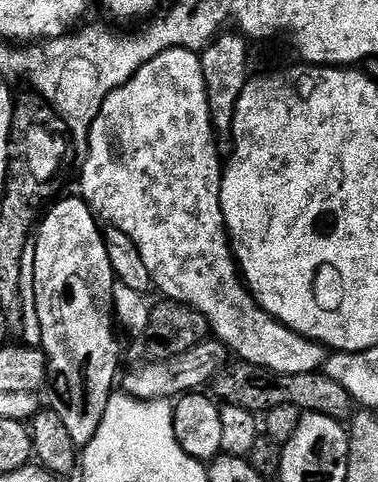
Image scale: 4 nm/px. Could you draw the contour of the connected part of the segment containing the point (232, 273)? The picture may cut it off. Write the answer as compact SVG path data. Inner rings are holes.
M194 50L161 52L153 60L149 60L149 64L145 64L145 68L137 71L126 84L114 90L105 100L103 110L97 112L97 120L93 120L85 143L87 159L83 162L81 197L87 202L97 219L119 229L137 244L137 252L141 252L141 260L145 260L145 268L149 268L152 287L156 291L160 290L163 293L160 295L164 299L180 302L201 312L201 316L205 316L210 333L222 342L238 361L247 362L250 366L259 366L262 370L272 370L275 374L313 374L322 371L329 357L328 351L318 342L293 332L285 324L281 324L276 318L266 314L255 302L255 297L247 289L247 283L243 281L235 255L231 253L231 240L227 236L225 216L221 212L221 184L223 183L225 162L224 159L219 159L219 146L215 141L217 141L217 135L209 112L209 92L203 75L202 57Z

